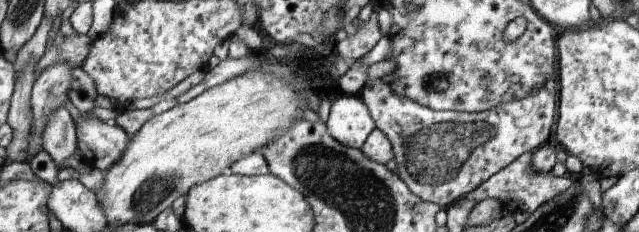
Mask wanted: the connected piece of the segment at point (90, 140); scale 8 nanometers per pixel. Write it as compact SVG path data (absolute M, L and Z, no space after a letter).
M81 115L82 121L76 125L77 143L81 151L80 158L93 168L108 171L109 168L120 161L129 147L130 136L116 123L101 122L98 118Z

